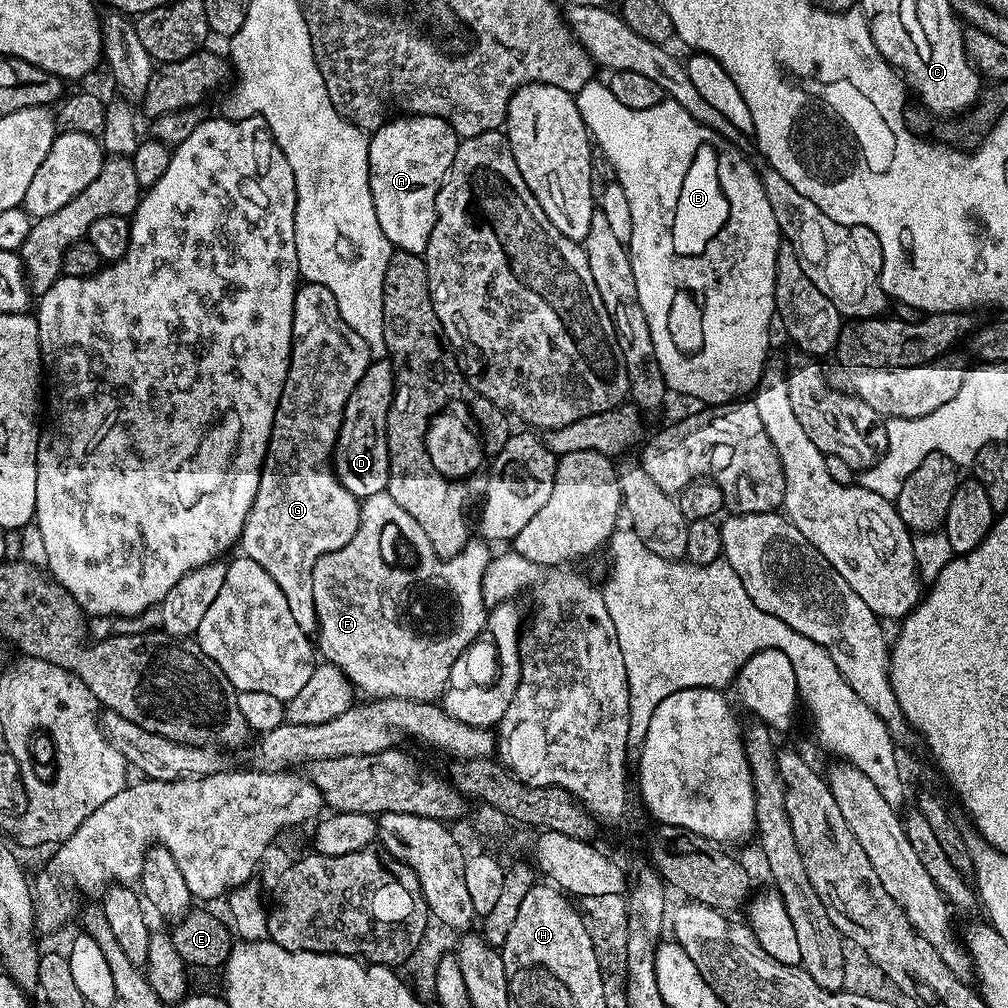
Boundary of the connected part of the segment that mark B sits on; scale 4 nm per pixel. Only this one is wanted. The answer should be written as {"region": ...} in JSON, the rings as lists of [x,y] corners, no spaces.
{"region":[[[594,78],[594,79],[592,79],[592,80],[591,80],[591,82],[590,82],[590,83],[589,83],[589,84],[587,84],[587,85],[586,85],[586,86],[582,86],[582,90],[581,90],[581,91],[580,91],[580,92],[578,92],[578,93],[575,93],[575,97],[576,97],[576,105],[577,105],[577,106],[578,106],[578,114],[582,114],[582,122],[583,122],[583,123],[584,123],[584,124],[585,124],[585,126],[586,126],[586,127],[588,127],[588,134],[589,134],[589,137],[591,137],[591,139],[592,139],[592,140],[593,140],[593,141],[594,141],[594,144],[595,144],[595,147],[596,147],[596,148],[597,148],[597,149],[599,149],[599,151],[600,151],[600,148],[601,148],[601,150],[602,150],[602,151],[604,151],[604,156],[605,156],[605,158],[606,158],[606,159],[608,159],[608,164],[609,164],[609,166],[610,166],[610,167],[612,167],[612,168],[613,168],[613,170],[614,170],[614,171],[616,171],[616,176],[614,176],[614,180],[615,180],[615,183],[617,183],[617,184],[620,184],[620,185],[621,185],[621,186],[622,186],[622,190],[626,190],[626,198],[627,198],[627,199],[628,199],[628,200],[629,200],[629,202],[630,202],[630,226],[631,226],[631,227],[632,227],[632,229],[631,229],[631,230],[630,230],[630,242],[629,242],[629,243],[628,243],[628,245],[627,245],[627,246],[626,246],[626,247],[627,247],[627,250],[628,250],[628,257],[629,257],[629,258],[630,258],[630,266],[631,266],[631,267],[632,267],[632,269],[633,269],[633,270],[634,270],[634,282],[635,282],[635,283],[636,283],[636,284],[637,284],[637,286],[638,286],[638,302],[642,302],[642,314],[646,314],[646,322],[647,322],[647,323],[648,323],[648,325],[649,325],[649,326],[650,326],[650,338],[651,338],[651,339],[652,339],[652,341],[653,341],[653,342],[654,342],[654,354],[658,354],[658,366],[659,366],[659,367],[660,367],[660,369],[661,369],[661,370],[662,370],[662,374],[663,374],[663,375],[664,375],[664,382],[665,382],[665,385],[667,385],[667,387],[668,387],[668,388],[669,388],[669,389],[671,389],[671,391],[672,391],[672,388],[673,388],[673,390],[674,390],[674,391],[676,391],[676,392],[681,392],[681,394],[682,394],[682,395],[684,395],[684,396],[693,396],[693,398],[694,398],[694,399],[696,399],[696,400],[704,400],[704,401],[700,401],[700,402],[703,402],[703,403],[704,403],[704,404],[705,404],[705,405],[708,405],[708,406],[711,406],[711,405],[714,405],[714,404],[726,404],[726,403],[729,403],[729,402],[732,402],[732,401],[735,401],[735,400],[736,400],[736,399],[737,399],[737,398],[740,398],[740,397],[743,397],[743,396],[744,396],[744,395],[745,395],[745,394],[748,394],[748,393],[751,393],[751,392],[752,392],[752,391],[753,391],[753,389],[755,389],[755,386],[756,386],[756,383],[757,383],[757,382],[759,382],[759,380],[760,380],[760,375],[761,375],[761,374],[762,374],[762,373],[764,373],[764,370],[765,370],[765,367],[766,367],[766,365],[767,365],[767,364],[768,364],[768,363],[769,363],[769,360],[770,360],[770,357],[768,357],[768,331],[770,331],[770,330],[771,330],[771,328],[772,328],[772,320],[773,320],[773,324],[774,324],[774,317],[775,317],[775,316],[776,316],[776,259],[777,259],[777,258],[778,258],[778,250],[779,250],[779,249],[780,249],[780,245],[781,245],[781,243],[782,243],[782,237],[781,237],[781,234],[780,234],[780,227],[779,227],[779,226],[778,226],[778,218],[774,218],[774,209],[773,209],[773,208],[772,208],[772,207],[771,207],[771,206],[770,206],[770,201],[769,201],[769,200],[767,200],[767,199],[766,199],[766,190],[765,190],[765,189],[764,189],[764,187],[763,187],[763,186],[762,186],[762,182],[761,182],[761,181],[760,181],[760,172],[759,172],[759,171],[757,171],[757,169],[755,169],[755,170],[754,170],[754,169],[752,169],[752,164],[751,164],[751,162],[750,162],[750,161],[748,161],[748,160],[747,160],[747,158],[746,158],[746,157],[744,157],[744,155],[745,155],[745,153],[744,153],[744,152],[743,152],[743,151],[741,151],[741,149],[738,149],[738,148],[735,148],[735,147],[734,147],[734,146],[733,146],[733,145],[732,145],[732,144],[731,144],[731,143],[730,143],[730,142],[729,142],[729,140],[725,140],[725,139],[724,139],[724,137],[723,137],[723,136],[719,136],[719,135],[718,135],[718,133],[716,133],[716,131],[714,131],[714,130],[713,130],[713,128],[707,128],[707,127],[706,127],[706,125],[705,125],[705,124],[703,124],[703,123],[702,123],[702,122],[698,122],[698,121],[697,121],[697,120],[696,120],[696,119],[695,119],[695,118],[694,118],[694,117],[693,117],[693,116],[692,116],[692,115],[691,115],[691,114],[690,114],[690,113],[688,113],[688,112],[687,112],[687,111],[686,111],[686,110],[682,110],[682,106],[678,106],[678,102],[674,102],[674,101],[673,101],[673,100],[670,100],[670,99],[667,99],[667,98],[665,98],[665,100],[664,100],[664,101],[663,101],[663,102],[662,102],[662,103],[661,103],[661,104],[659,104],[659,105],[658,105],[658,106],[650,106],[650,107],[649,107],[649,108],[647,108],[647,109],[646,109],[646,110],[630,110],[630,106],[622,106],[622,102],[618,102],[618,98],[614,98],[614,94],[610,94],[610,90],[609,90],[609,89],[608,89],[608,85],[607,85],[607,83],[604,83],[604,82],[601,82],[601,81],[600,81],[600,84],[599,84],[599,79],[596,79],[596,78]]]}

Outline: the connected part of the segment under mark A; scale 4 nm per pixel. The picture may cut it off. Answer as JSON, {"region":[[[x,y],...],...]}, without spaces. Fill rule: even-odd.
{"region":[[[403,116],[395,117],[371,133],[368,141],[368,181],[370,182],[370,194],[374,198],[374,210],[378,214],[378,226],[382,226],[382,234],[392,243],[393,249],[401,252],[412,252],[416,256],[423,256],[426,246],[430,242],[430,230],[434,230],[436,221],[436,195],[446,178],[446,170],[450,170],[450,162],[454,162],[454,154],[458,150],[460,140],[456,132],[442,118],[437,116]]]}

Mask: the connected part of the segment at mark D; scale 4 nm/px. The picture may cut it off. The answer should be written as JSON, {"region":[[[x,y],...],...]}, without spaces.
{"region":[[[384,358],[373,359],[366,374],[362,374],[358,386],[354,386],[344,407],[340,428],[336,431],[332,467],[340,485],[358,498],[378,494],[388,486],[388,447],[384,431],[392,401],[393,383],[391,363]]]}

